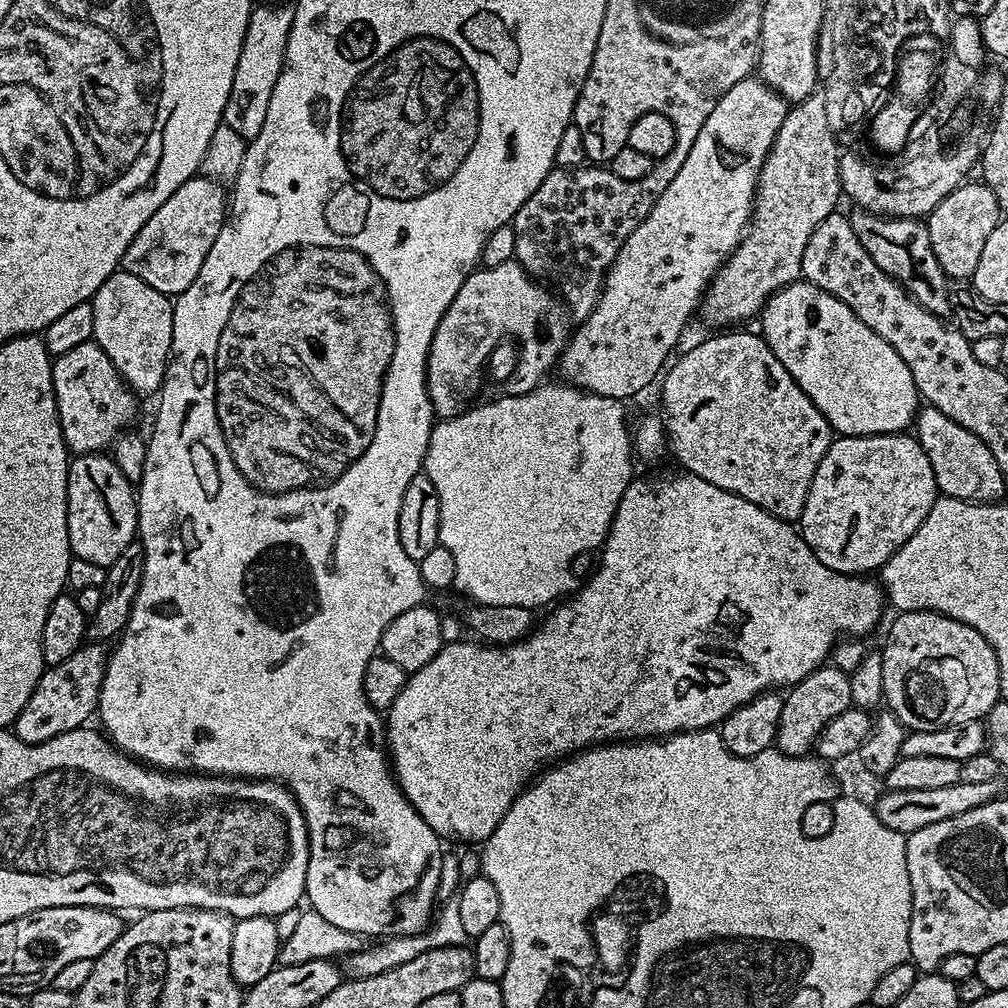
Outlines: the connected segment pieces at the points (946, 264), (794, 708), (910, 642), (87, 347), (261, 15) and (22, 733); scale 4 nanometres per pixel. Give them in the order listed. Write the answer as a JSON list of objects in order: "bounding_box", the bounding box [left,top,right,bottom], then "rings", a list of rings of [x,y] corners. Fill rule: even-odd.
[{"bounding_box":[926,182,1002,281],"rings":[[[965,182],[953,190],[948,197],[934,210],[929,212],[926,223],[930,230],[930,246],[934,246],[934,258],[938,258],[938,266],[942,266],[949,281],[967,281],[978,266],[978,258],[982,258],[982,250],[986,246],[986,238],[994,234],[996,225],[1002,219],[1002,213],[994,194],[983,182]]]},{"bounding_box":[775,666,853,758],"rings":[[[835,666],[816,668],[802,682],[793,684],[784,696],[784,705],[780,715],[780,725],[776,735],[775,747],[788,758],[804,758],[807,752],[815,749],[820,732],[838,714],[853,707],[850,694],[850,675]]]},{"bounding_box":[882,612,1001,732],"rings":[[[901,612],[895,618],[897,620],[888,628],[888,641],[885,642],[884,648],[882,647],[883,703],[886,705],[887,711],[893,712],[902,721],[908,732],[938,730],[951,724],[961,724],[962,722],[970,722],[971,720],[983,721],[987,717],[989,710],[996,705],[996,701],[1001,699],[998,658],[994,654],[990,642],[986,642],[986,638],[982,638],[982,634],[978,634],[978,630],[974,630],[954,618],[943,616],[937,612]]]},{"bounding_box":[52,342,137,453],"rings":[[[94,342],[76,346],[52,362],[54,394],[62,438],[69,453],[103,453],[122,430],[133,427],[136,420],[137,393],[120,377],[120,371]]]},{"bounding_box":[223,4,292,142],"rings":[[[264,4],[253,7],[250,22],[246,30],[246,38],[242,42],[242,54],[238,58],[238,70],[234,70],[234,86],[230,90],[230,98],[226,102],[223,123],[230,126],[230,130],[242,134],[245,142],[253,140],[262,130],[262,122],[266,122],[266,110],[270,107],[270,94],[274,94],[274,82],[278,82],[278,74],[282,74],[286,42],[292,25],[292,8],[284,4]]]},{"bounding_box":[14,642,109,744],"rings":[[[88,642],[70,654],[66,662],[47,665],[34,686],[34,694],[30,694],[30,702],[26,702],[18,714],[14,725],[16,737],[27,744],[41,744],[50,742],[50,738],[58,734],[85,727],[100,707],[102,678],[109,655],[109,649],[103,643]]]}]

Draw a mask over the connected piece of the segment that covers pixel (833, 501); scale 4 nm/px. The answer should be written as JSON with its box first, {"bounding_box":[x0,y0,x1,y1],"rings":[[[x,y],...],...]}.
{"bounding_box":[798,432,937,574],"rings":[[[883,432],[877,436],[837,435],[822,462],[818,462],[818,470],[814,470],[814,482],[810,482],[798,531],[822,566],[830,566],[835,572],[872,574],[883,568],[884,563],[907,542],[910,534],[922,526],[937,495],[934,466],[930,466],[928,452],[922,450],[915,435],[904,432]]]}

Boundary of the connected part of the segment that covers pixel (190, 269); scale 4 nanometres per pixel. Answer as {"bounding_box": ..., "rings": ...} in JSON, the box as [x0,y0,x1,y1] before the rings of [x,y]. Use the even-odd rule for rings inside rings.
{"bounding_box":[122,174,226,298],"rings":[[[203,174],[178,186],[130,242],[122,261],[123,271],[142,278],[146,286],[154,286],[169,298],[186,291],[190,282],[198,278],[198,270],[202,270],[202,262],[206,262],[206,254],[210,254],[210,246],[214,246],[214,238],[218,238],[226,219],[226,192],[220,188],[223,187],[217,181]]]}

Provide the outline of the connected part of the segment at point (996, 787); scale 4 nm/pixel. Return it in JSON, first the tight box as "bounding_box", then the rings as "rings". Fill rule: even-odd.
{"bounding_box":[874,778,1005,833],"rings":[[[997,778],[990,782],[966,782],[961,779],[954,786],[938,786],[934,790],[884,790],[874,807],[878,818],[890,830],[902,833],[917,832],[922,826],[934,826],[934,822],[946,822],[946,818],[958,818],[958,814],[966,814],[966,810],[974,810],[991,800],[999,800],[1005,795],[1003,779]]]}

